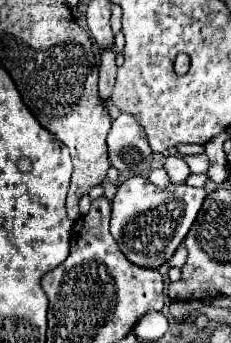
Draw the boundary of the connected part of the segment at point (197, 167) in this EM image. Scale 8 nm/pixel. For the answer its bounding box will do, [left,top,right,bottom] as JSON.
[186,153,210,173]

